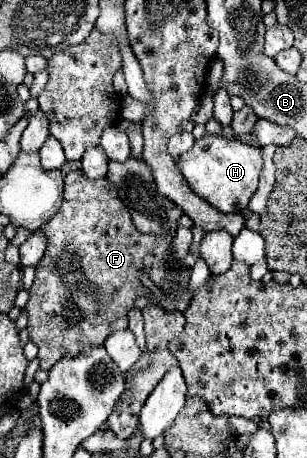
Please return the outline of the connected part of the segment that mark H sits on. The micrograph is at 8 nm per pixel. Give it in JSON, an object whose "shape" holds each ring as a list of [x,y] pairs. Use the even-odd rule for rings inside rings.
{"shape":[[[204,135],[196,139],[194,147],[180,155],[178,169],[200,197],[222,213],[238,213],[248,207],[250,197],[258,189],[262,169],[262,149],[242,143],[240,139],[226,139],[220,135]]]}

